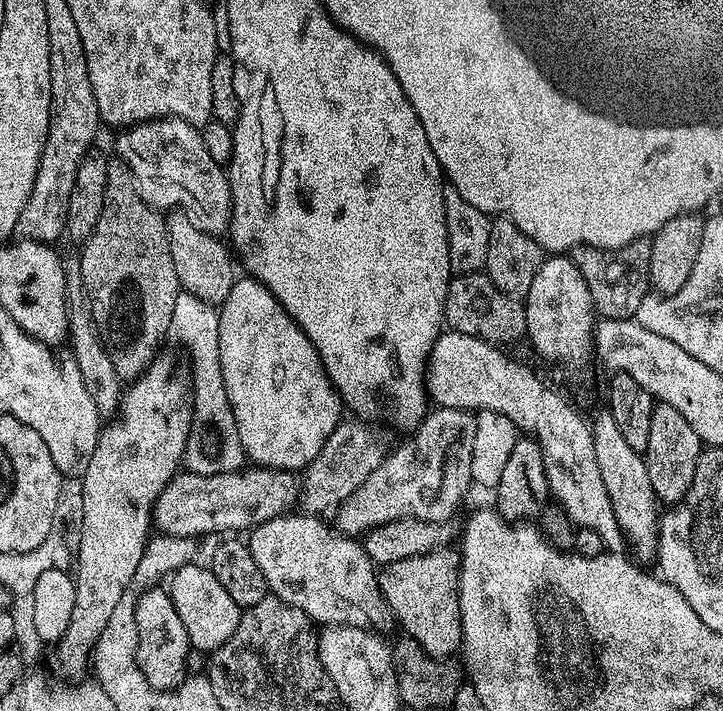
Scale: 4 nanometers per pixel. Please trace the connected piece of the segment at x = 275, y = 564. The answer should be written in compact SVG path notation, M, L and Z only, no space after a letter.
M285 514L274 518L270 522L262 522L257 528L251 529L250 535L247 537L246 543L250 554L254 554L254 562L258 562L258 570L262 570L262 574L268 583L268 591L271 595L278 597L280 600L286 601L290 606L298 606L298 610L302 610L317 625L327 626L330 624L345 624L346 626L354 626L355 628L367 628L377 634L387 633L388 627L393 627L394 617L392 611L388 609L388 604L384 601L384 595L380 593L380 577L378 575L377 565L372 563L371 558L366 554L364 545L359 539L343 535L331 527L328 528L323 524L321 517L316 514Z

